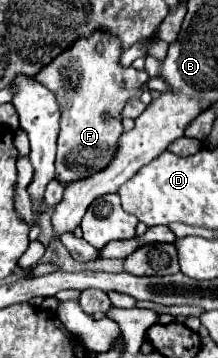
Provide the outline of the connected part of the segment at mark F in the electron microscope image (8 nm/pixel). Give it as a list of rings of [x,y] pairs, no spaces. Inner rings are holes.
[[[97,31],[91,39],[81,39],[35,75],[39,83],[57,95],[61,105],[61,133],[55,159],[55,179],[59,183],[73,183],[103,171],[117,153],[117,143],[123,135],[121,109],[149,79],[145,70],[121,67],[119,55],[117,39]],[[105,115],[111,115],[113,121],[105,121]]]

